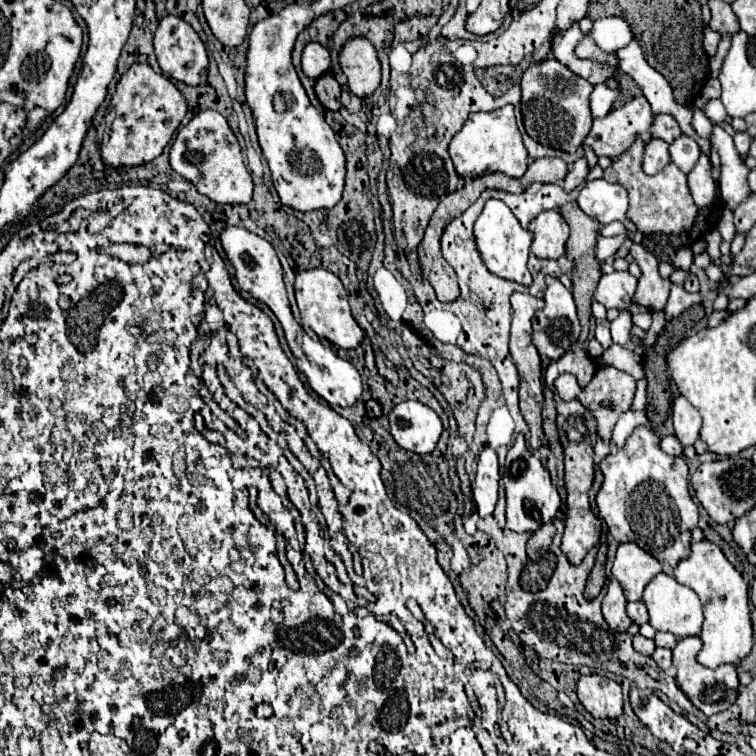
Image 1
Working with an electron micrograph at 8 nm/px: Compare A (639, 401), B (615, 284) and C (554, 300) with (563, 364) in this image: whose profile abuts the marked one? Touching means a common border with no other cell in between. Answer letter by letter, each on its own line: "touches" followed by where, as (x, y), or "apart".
A: apart
B: apart
C: touches (563, 355)

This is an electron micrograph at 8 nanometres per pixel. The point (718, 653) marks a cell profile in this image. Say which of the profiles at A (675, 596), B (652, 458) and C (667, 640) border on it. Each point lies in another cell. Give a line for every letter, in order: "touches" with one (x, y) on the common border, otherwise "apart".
A: touches (695, 594)
B: touches (683, 557)
C: apart

